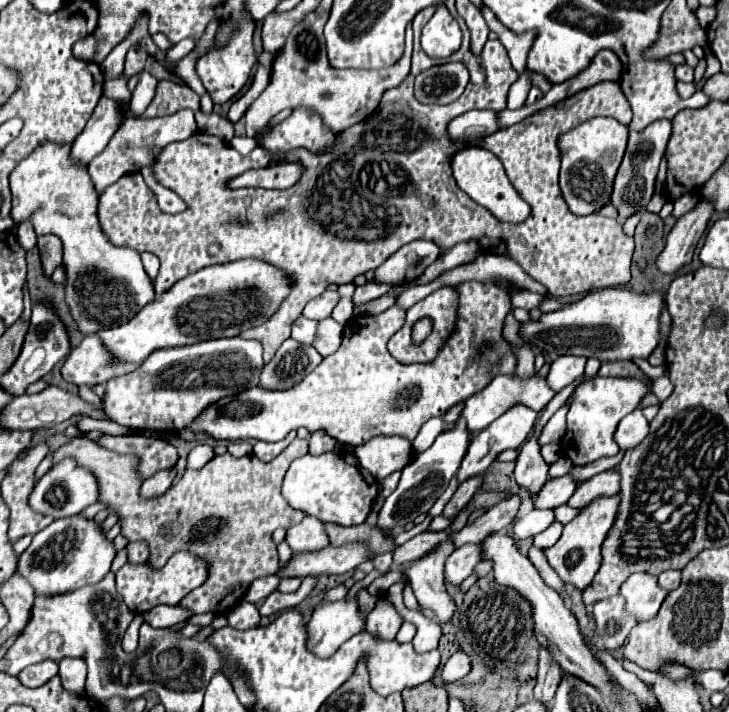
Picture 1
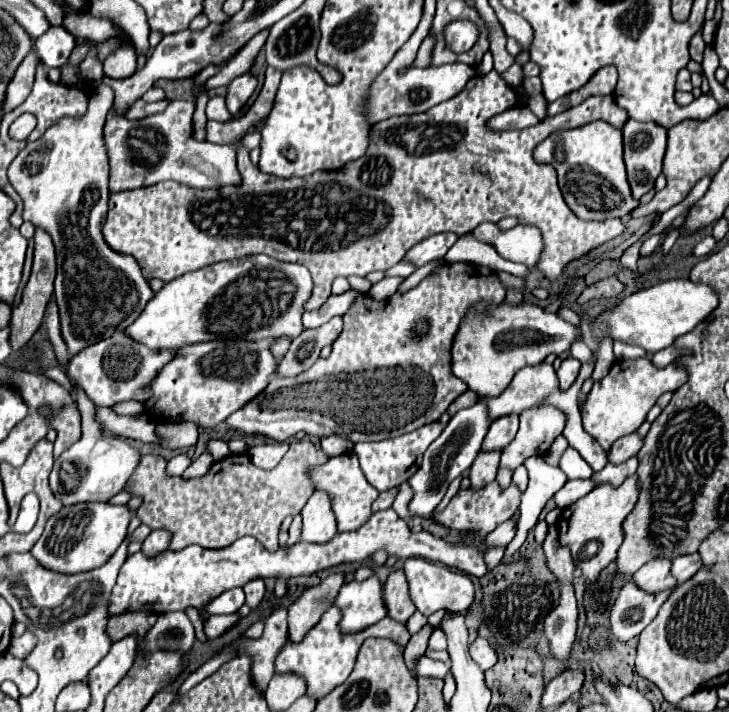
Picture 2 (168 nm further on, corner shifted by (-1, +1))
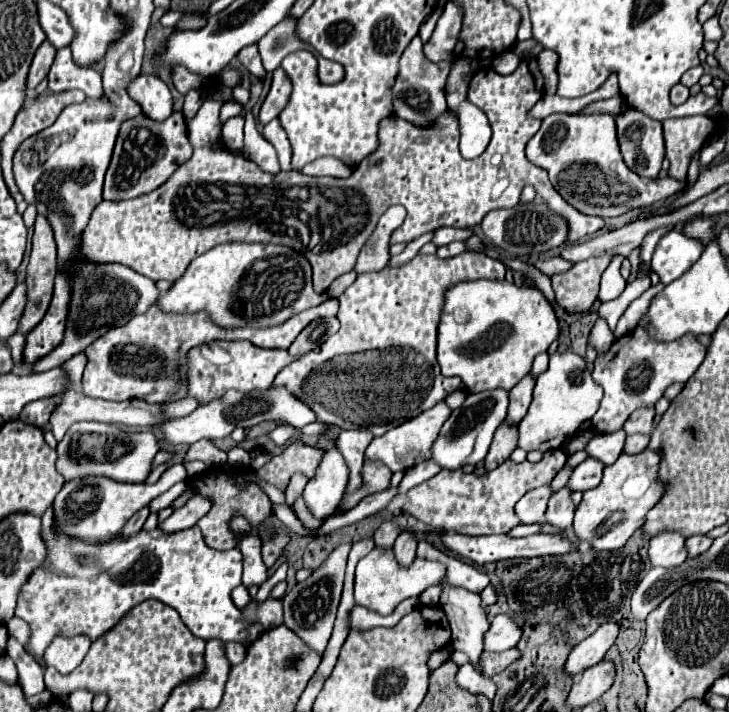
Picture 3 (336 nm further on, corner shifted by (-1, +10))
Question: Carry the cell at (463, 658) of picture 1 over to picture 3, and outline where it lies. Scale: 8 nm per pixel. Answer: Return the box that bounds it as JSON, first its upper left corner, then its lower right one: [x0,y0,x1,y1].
[484,615,520,653]

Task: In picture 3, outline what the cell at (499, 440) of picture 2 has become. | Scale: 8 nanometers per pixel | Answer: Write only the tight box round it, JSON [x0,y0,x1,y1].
[504,375,534,425]

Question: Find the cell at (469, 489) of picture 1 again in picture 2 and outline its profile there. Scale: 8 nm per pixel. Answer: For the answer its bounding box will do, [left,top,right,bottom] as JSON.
[470,450,500,490]

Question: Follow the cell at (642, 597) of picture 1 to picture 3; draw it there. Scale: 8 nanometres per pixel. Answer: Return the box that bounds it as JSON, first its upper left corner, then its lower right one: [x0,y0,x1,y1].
[648,533,686,567]

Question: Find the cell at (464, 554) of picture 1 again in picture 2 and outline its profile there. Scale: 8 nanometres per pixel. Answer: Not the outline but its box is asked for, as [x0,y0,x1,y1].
[482,518,516,546]

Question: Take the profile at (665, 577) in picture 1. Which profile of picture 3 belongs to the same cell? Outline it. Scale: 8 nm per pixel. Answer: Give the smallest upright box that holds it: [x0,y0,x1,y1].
[686,535,712,559]

